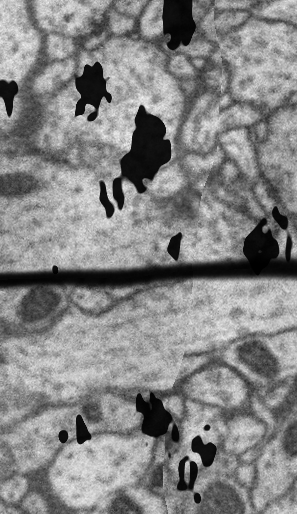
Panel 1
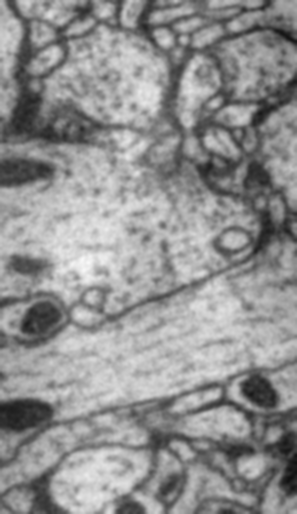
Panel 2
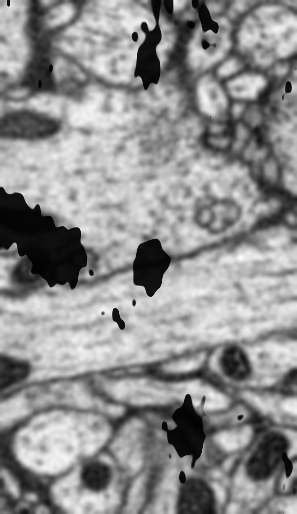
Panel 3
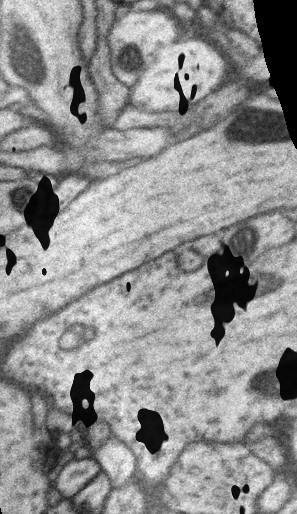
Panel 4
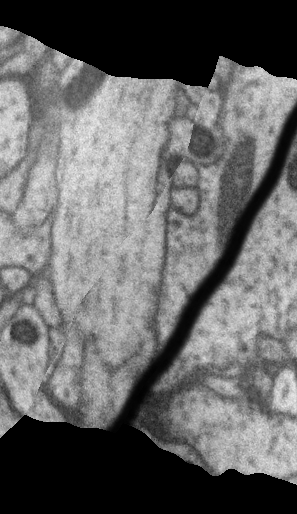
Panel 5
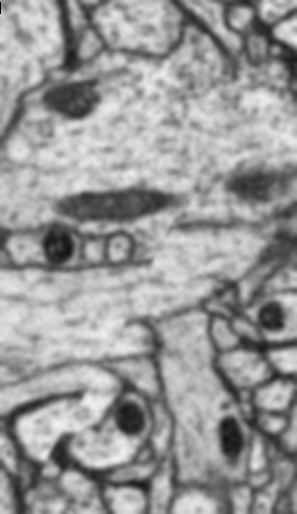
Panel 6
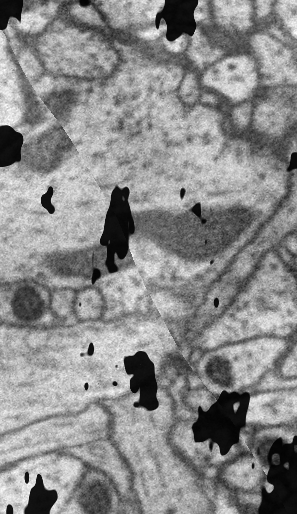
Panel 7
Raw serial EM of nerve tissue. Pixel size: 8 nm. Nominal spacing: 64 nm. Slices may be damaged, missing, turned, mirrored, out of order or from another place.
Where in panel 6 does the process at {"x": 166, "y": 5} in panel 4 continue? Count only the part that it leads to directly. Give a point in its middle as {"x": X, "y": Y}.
{"x": 129, "y": 503}

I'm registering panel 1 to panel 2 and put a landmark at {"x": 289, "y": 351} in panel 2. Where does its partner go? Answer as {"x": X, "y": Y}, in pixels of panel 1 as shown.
{"x": 288, "y": 312}

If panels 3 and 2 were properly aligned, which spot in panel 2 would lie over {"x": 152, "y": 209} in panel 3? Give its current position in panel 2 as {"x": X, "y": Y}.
{"x": 161, "y": 241}

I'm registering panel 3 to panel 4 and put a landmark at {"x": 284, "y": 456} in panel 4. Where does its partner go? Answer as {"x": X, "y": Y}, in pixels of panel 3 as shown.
{"x": 47, "y": 48}

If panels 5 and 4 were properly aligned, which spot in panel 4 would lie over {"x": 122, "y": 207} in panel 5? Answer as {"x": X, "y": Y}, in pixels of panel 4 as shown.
{"x": 180, "y": 216}

